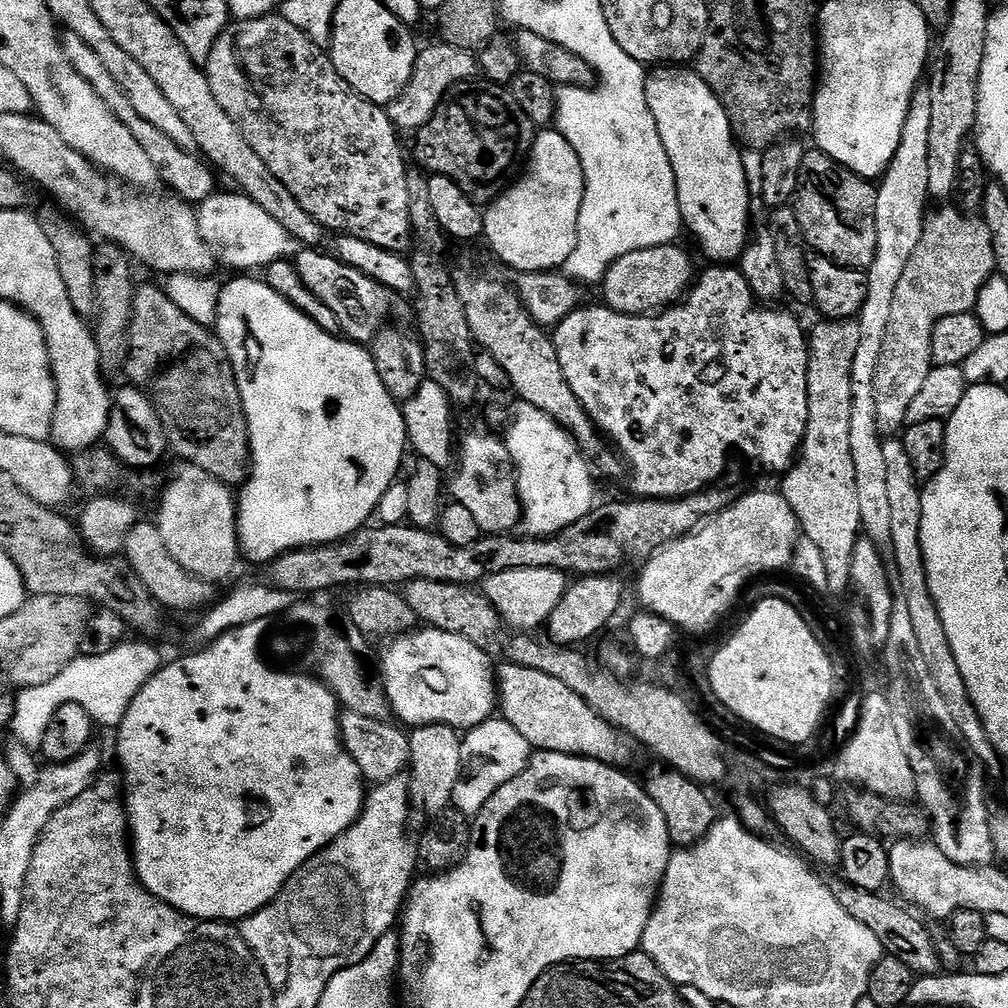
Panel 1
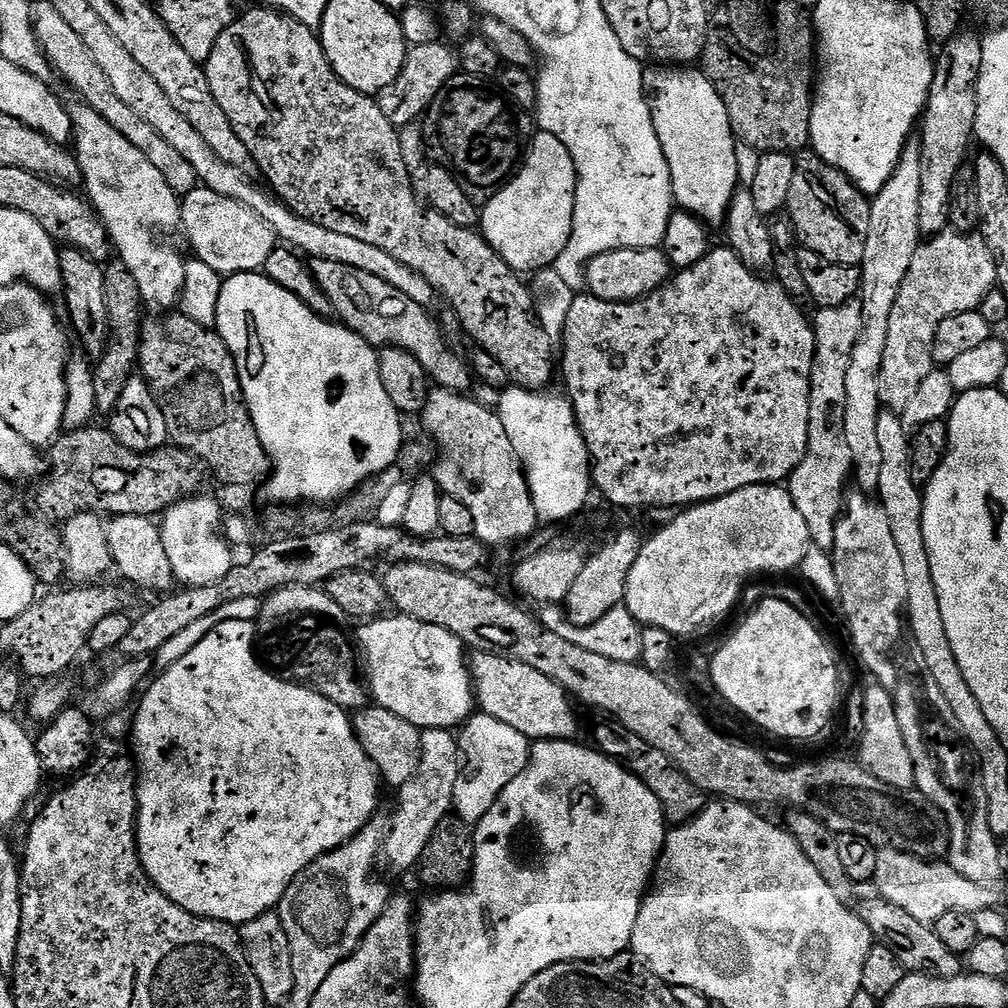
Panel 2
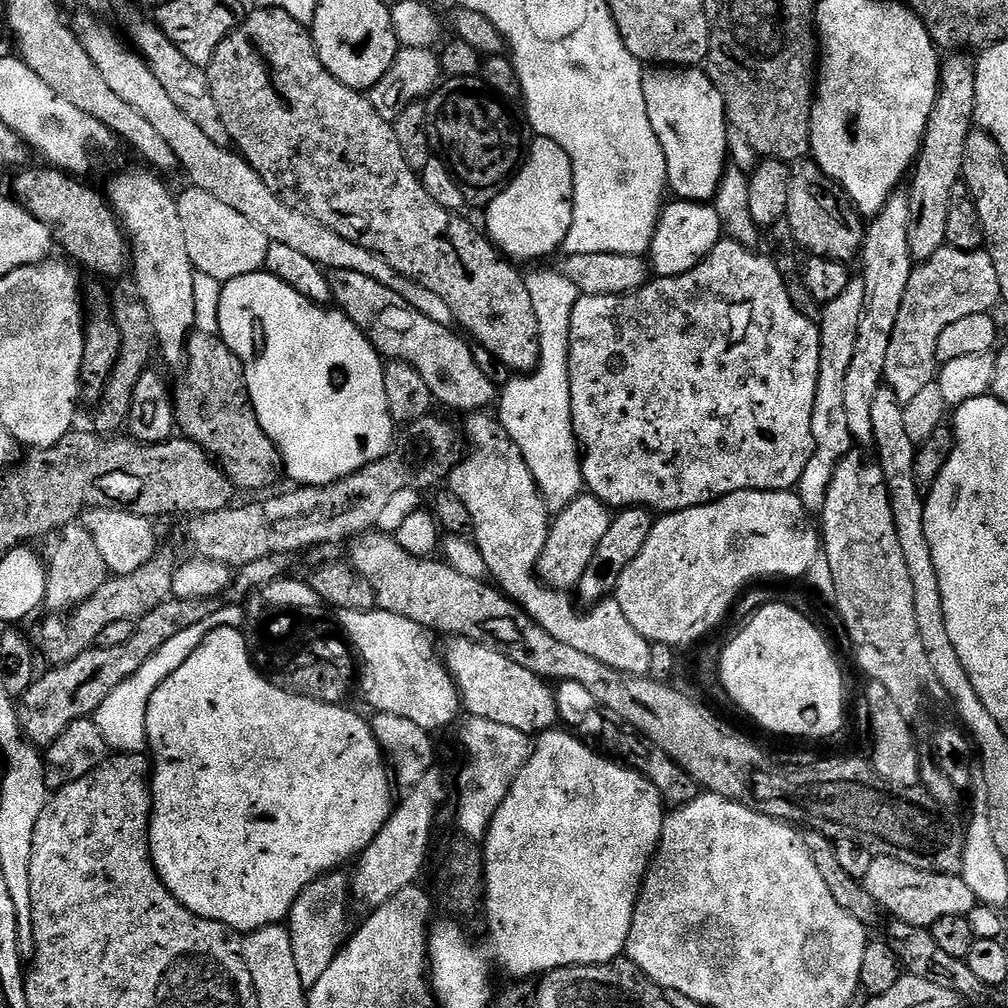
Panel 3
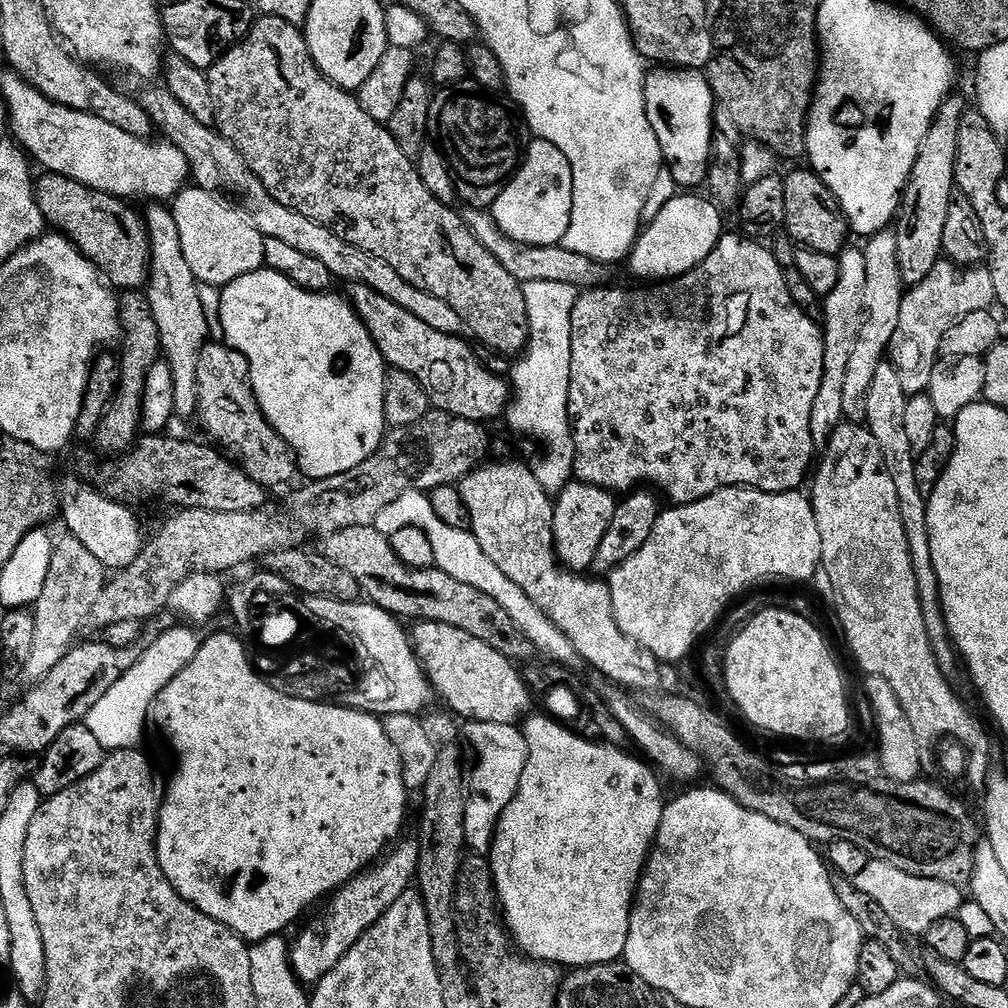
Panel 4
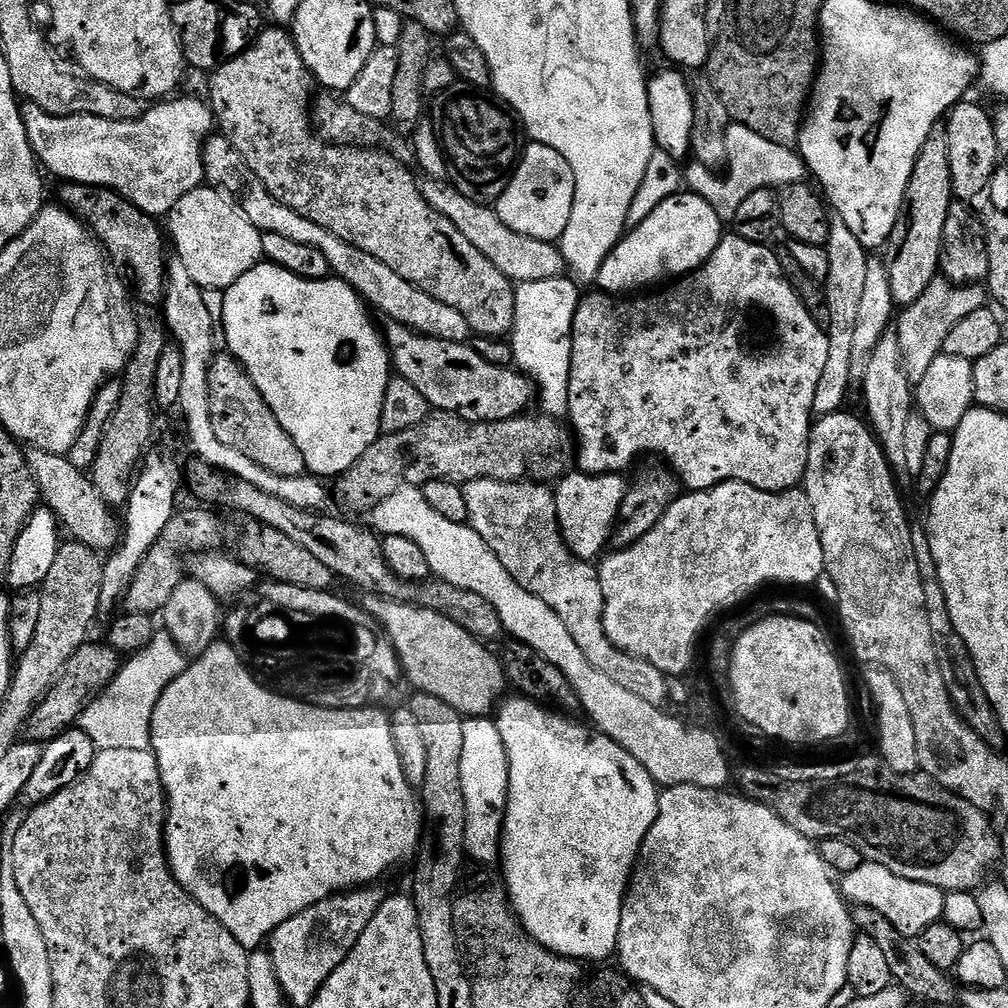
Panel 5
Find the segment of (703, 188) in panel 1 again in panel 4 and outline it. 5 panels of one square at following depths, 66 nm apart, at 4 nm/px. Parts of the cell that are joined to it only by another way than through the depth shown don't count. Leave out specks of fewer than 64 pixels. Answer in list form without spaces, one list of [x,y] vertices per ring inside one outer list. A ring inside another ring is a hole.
[[[660,66],[657,72],[649,71],[644,78],[644,101],[646,102],[646,118],[650,118],[650,126],[654,134],[658,134],[658,146],[664,155],[666,172],[672,175],[676,184],[681,184],[681,189],[696,190],[705,183],[708,178],[708,165],[712,162],[712,138],[714,127],[712,119],[718,113],[718,105],[715,96],[712,95],[712,87],[708,84],[707,75],[703,71],[691,68],[673,68]]]

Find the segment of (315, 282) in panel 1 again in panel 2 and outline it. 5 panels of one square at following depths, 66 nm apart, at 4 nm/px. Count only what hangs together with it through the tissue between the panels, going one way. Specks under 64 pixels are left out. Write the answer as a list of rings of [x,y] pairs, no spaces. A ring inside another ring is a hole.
[[[312,260],[310,267],[322,294],[330,298],[335,319],[345,328],[357,332],[377,350],[401,348],[414,354],[414,358],[422,362],[433,385],[461,394],[469,391],[474,377],[467,359],[448,349],[443,327],[428,313],[425,305],[414,302],[414,298],[406,298],[402,290],[394,290],[394,286],[382,282],[382,278],[366,274],[366,270],[354,270],[354,266],[345,266],[343,262]]]

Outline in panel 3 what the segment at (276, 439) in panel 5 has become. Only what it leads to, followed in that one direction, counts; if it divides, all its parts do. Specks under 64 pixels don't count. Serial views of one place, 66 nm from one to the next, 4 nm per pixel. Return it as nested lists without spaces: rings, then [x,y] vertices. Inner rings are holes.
[[[193,331],[188,338],[186,363],[183,365],[184,388],[176,388],[174,407],[179,435],[193,440],[199,448],[222,465],[224,473],[237,489],[260,492],[276,484],[285,475],[284,459],[270,442],[258,422],[258,414],[246,386],[244,367],[224,345],[219,335]]]

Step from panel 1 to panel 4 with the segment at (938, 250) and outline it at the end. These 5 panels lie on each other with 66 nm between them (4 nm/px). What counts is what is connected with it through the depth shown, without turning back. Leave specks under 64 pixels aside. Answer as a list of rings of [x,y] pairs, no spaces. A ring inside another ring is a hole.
[[[947,258],[941,259],[922,282],[905,291],[902,310],[898,314],[898,330],[894,330],[892,339],[890,363],[898,372],[902,390],[906,390],[908,397],[927,393],[934,366],[941,359],[940,347],[946,330],[950,330],[954,322],[966,318],[966,314],[989,310],[995,304],[994,281],[990,279],[987,267],[961,268]]]

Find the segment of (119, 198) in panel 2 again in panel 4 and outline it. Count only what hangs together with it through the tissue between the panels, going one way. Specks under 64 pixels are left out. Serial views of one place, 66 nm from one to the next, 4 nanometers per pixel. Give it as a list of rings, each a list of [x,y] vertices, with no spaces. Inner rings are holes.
[[[156,202],[149,208],[152,209],[143,213],[152,255],[148,267],[146,295],[150,302],[150,310],[154,310],[154,322],[158,322],[160,351],[163,359],[168,361],[170,374],[174,374],[176,416],[188,420],[197,415],[198,358],[210,340],[206,313],[202,311],[202,302],[198,299],[201,283],[194,278],[194,270],[190,270],[186,257],[182,255],[182,241],[178,234],[178,225],[174,223],[171,207]]]

